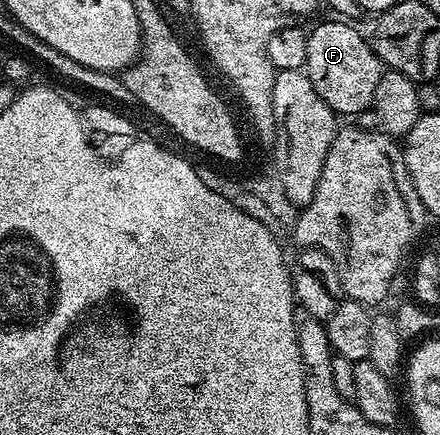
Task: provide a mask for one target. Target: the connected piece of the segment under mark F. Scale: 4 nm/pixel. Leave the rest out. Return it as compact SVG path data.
M322 22L308 33L308 56L304 67L312 80L312 88L320 92L320 100L332 108L335 115L352 116L373 107L376 84L384 73L382 61L374 53L373 45L350 22Z

